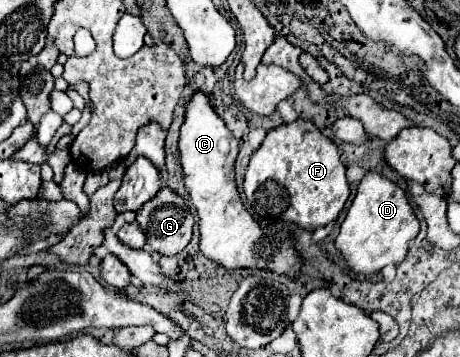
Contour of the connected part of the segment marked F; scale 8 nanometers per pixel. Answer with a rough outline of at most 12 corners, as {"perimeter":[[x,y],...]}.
{"perimeter":[[312,121],[268,131],[244,193],[258,215],[314,231],[350,187]]}

